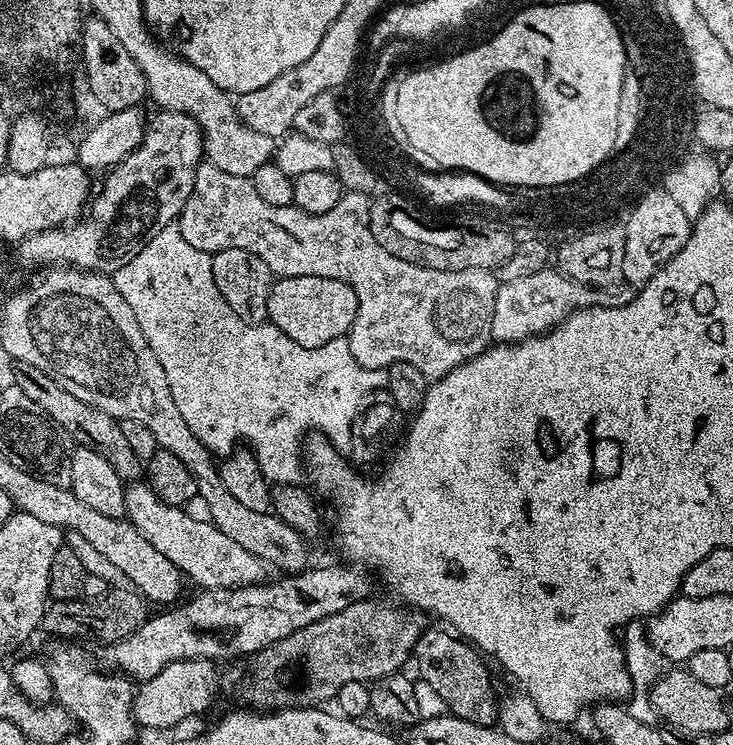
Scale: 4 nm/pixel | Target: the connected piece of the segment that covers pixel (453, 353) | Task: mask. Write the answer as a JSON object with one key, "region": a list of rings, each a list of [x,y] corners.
{"region":[[[201,162],[194,178],[194,190],[190,190],[190,198],[178,217],[178,227],[190,246],[209,254],[235,248],[246,250],[266,262],[276,278],[313,276],[338,278],[346,282],[358,298],[358,314],[347,340],[361,366],[388,369],[394,362],[410,362],[410,366],[418,366],[426,377],[442,377],[489,347],[494,298],[500,289],[495,271],[487,268],[457,272],[430,270],[426,266],[394,258],[394,254],[382,250],[382,246],[374,242],[374,234],[368,225],[369,203],[365,193],[345,191],[338,206],[334,206],[334,210],[326,210],[326,214],[306,214],[293,203],[270,206],[254,191],[249,177],[226,174],[226,170],[218,170],[218,166]]]}

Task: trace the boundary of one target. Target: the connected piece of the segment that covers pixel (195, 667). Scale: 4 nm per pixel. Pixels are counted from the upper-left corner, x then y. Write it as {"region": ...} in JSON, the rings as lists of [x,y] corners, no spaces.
{"region":[[[179,660],[170,662],[154,678],[143,681],[135,689],[133,714],[137,725],[144,728],[172,728],[191,716],[200,716],[212,704],[220,688],[217,665],[210,660]]]}

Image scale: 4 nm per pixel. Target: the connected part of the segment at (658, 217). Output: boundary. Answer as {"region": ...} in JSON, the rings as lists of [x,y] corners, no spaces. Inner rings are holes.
{"region":[[[652,192],[652,195],[644,197],[628,228],[628,256],[622,261],[623,283],[647,286],[656,279],[661,266],[674,258],[682,246],[686,246],[686,238],[690,238],[692,226],[693,221],[686,218],[682,206],[678,206],[678,202],[674,202],[668,192]]]}

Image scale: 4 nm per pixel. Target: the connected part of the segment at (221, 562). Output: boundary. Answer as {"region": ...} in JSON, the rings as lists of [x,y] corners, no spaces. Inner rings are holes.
{"region":[[[132,482],[124,490],[124,516],[136,527],[165,558],[170,558],[174,566],[185,577],[205,588],[246,588],[251,584],[263,584],[269,579],[269,565],[262,558],[250,554],[226,538],[222,530],[212,525],[211,520],[198,522],[198,518],[190,518],[183,507],[175,504],[163,504],[154,494],[154,490],[146,482]]]}

